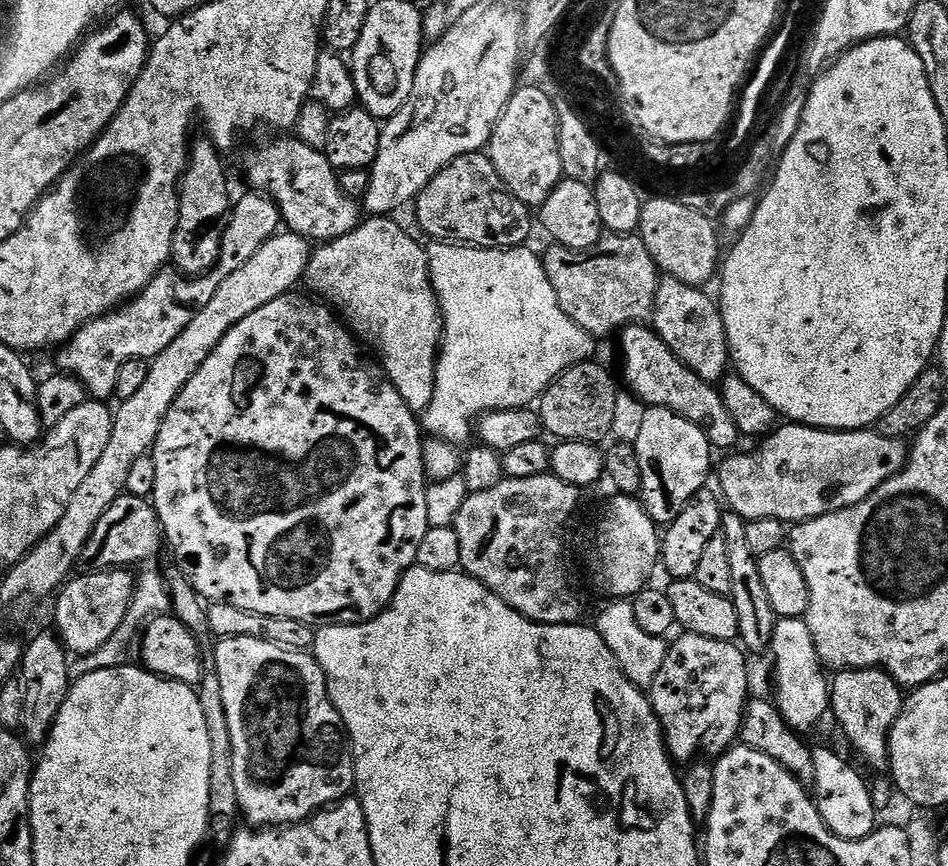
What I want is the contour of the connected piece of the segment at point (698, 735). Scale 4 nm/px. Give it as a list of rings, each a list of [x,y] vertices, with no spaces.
[[[680,634],[676,641],[673,639],[669,643],[666,662],[662,662],[658,678],[654,678],[650,699],[652,711],[656,713],[660,728],[664,732],[664,747],[668,749],[669,757],[673,761],[695,761],[703,748],[709,748],[715,754],[723,754],[737,743],[740,723],[744,721],[744,710],[750,699],[748,668],[744,665],[743,655],[745,653],[730,640]]]

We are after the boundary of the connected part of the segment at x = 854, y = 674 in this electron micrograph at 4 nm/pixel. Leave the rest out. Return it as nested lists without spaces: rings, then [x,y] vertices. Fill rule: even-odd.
[[[845,668],[837,671],[830,680],[830,716],[836,719],[844,740],[856,751],[856,756],[864,764],[869,764],[874,771],[885,771],[888,768],[888,735],[892,733],[894,722],[904,709],[905,693],[896,679],[881,668]]]

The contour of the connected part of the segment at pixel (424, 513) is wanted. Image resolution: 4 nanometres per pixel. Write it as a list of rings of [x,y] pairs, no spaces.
[[[289,294],[274,298],[274,302],[262,306],[258,310],[254,310],[254,314],[242,318],[242,322],[238,322],[220,339],[216,349],[208,355],[206,362],[202,362],[202,366],[192,375],[190,382],[186,382],[186,386],[178,394],[178,398],[170,406],[166,418],[161,422],[158,438],[150,449],[150,455],[154,458],[154,490],[150,497],[150,503],[156,510],[156,516],[160,519],[163,539],[166,541],[167,546],[169,544],[172,547],[172,552],[176,555],[175,567],[188,577],[188,581],[192,583],[194,590],[205,601],[214,604],[238,606],[238,610],[250,610],[254,614],[266,614],[274,618],[294,618],[294,622],[302,622],[313,626],[361,624],[367,620],[373,620],[392,601],[396,593],[396,585],[400,582],[400,577],[416,564],[418,542],[422,542],[422,538],[428,533],[430,527],[428,511],[426,510],[428,484],[426,483],[423,468],[424,440],[422,439],[422,424],[417,413],[411,412],[406,406],[406,402],[402,402],[402,394],[398,394],[389,373],[375,359],[372,359],[372,361],[364,357],[365,349],[358,343],[355,335],[345,327],[341,317],[323,302],[317,302],[315,299],[312,299],[313,301],[307,300],[304,296],[296,295]]]

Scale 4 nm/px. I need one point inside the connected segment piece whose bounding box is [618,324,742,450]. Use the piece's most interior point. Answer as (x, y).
(653, 373)

